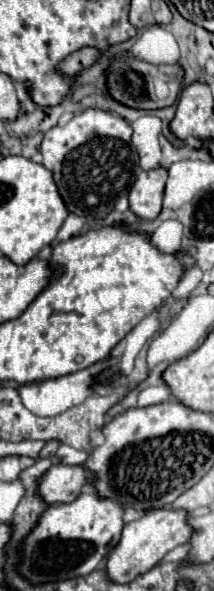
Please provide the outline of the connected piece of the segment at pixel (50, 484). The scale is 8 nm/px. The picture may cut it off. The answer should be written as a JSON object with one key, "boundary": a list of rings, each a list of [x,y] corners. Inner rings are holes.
{"boundary":[[[53,464],[39,478],[39,496],[47,504],[71,502],[81,494],[85,482],[89,482],[89,472],[83,466]]]}

